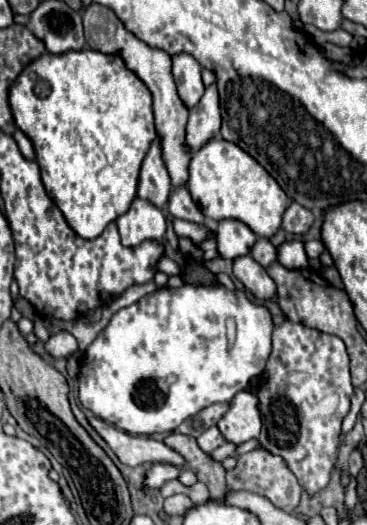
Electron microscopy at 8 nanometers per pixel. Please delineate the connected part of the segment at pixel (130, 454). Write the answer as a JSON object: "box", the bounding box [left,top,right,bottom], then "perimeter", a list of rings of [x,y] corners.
{"box":[90,415,186,469],"perimeter":[[[90,415],[92,427],[106,439],[106,443],[112,447],[112,451],[118,455],[118,459],[126,465],[142,465],[142,463],[170,463],[178,469],[186,467],[186,459],[168,447],[162,441],[156,441],[146,435],[130,435],[122,429],[116,429],[114,425],[98,419],[96,415]]]}

